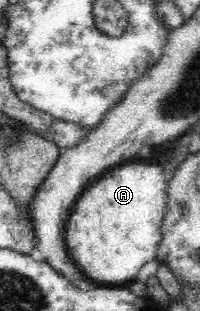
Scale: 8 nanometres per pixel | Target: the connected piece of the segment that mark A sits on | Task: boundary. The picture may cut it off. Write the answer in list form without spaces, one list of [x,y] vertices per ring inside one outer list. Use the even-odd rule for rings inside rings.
[[[132,159],[107,171],[83,191],[67,219],[65,243],[69,257],[84,277],[91,282],[97,281],[101,286],[129,285],[143,265],[156,259],[158,245],[163,237],[162,221],[168,199],[166,189],[164,170],[158,163]]]

